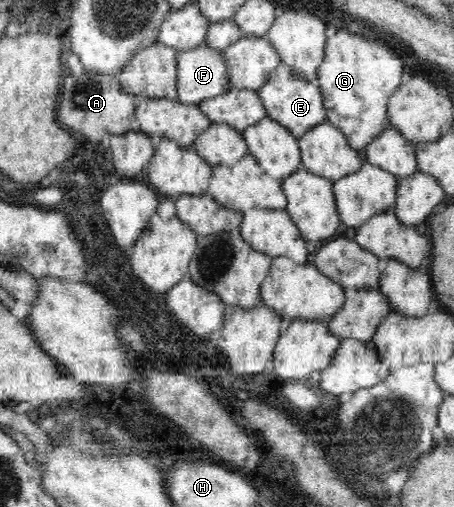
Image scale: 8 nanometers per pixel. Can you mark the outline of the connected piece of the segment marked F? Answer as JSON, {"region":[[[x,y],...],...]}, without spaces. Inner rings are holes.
{"region":[[[202,42],[194,48],[179,51],[177,99],[196,104],[214,98],[232,87],[223,51]]]}

